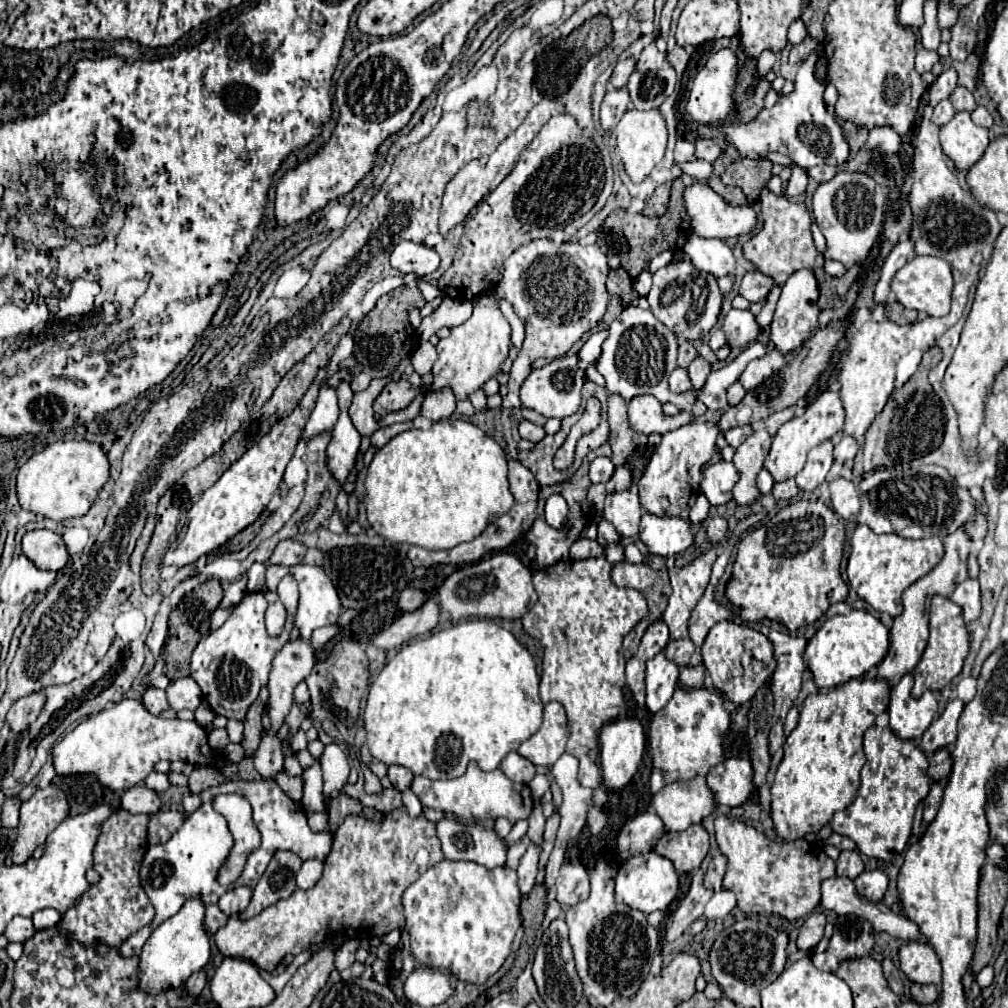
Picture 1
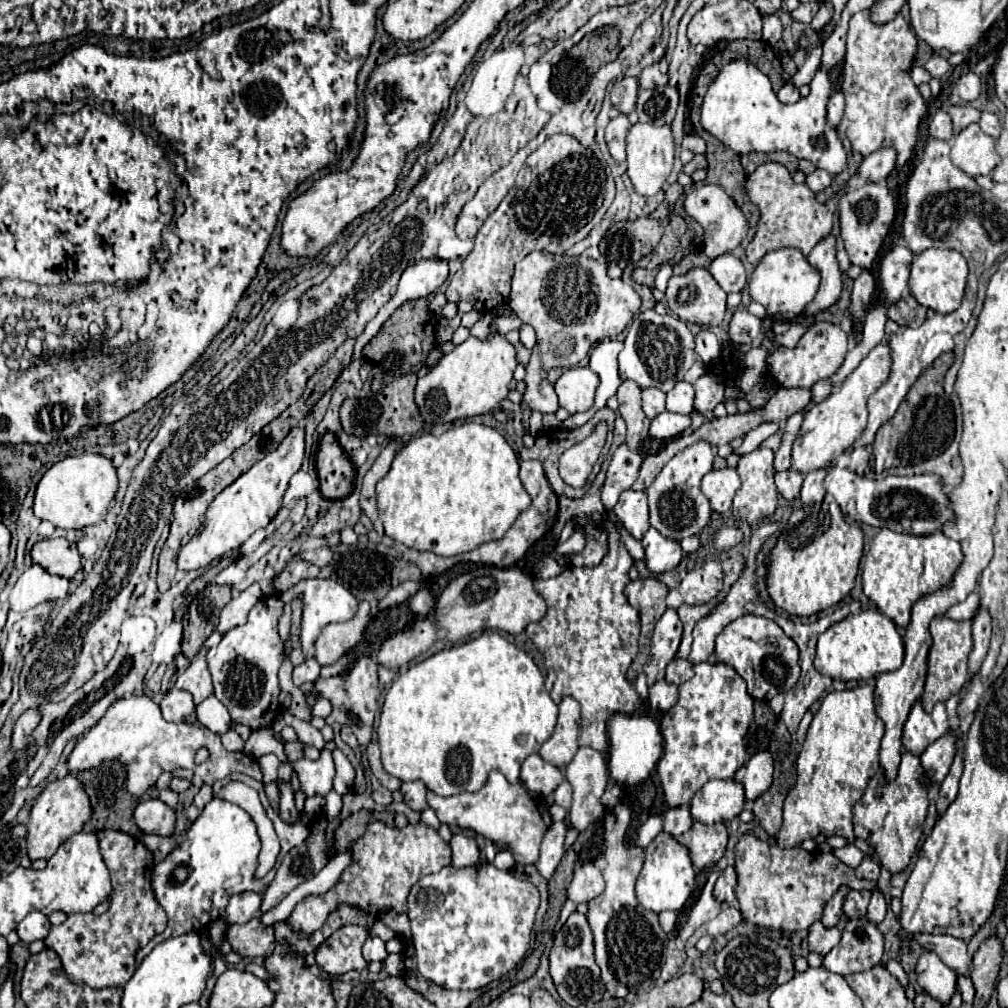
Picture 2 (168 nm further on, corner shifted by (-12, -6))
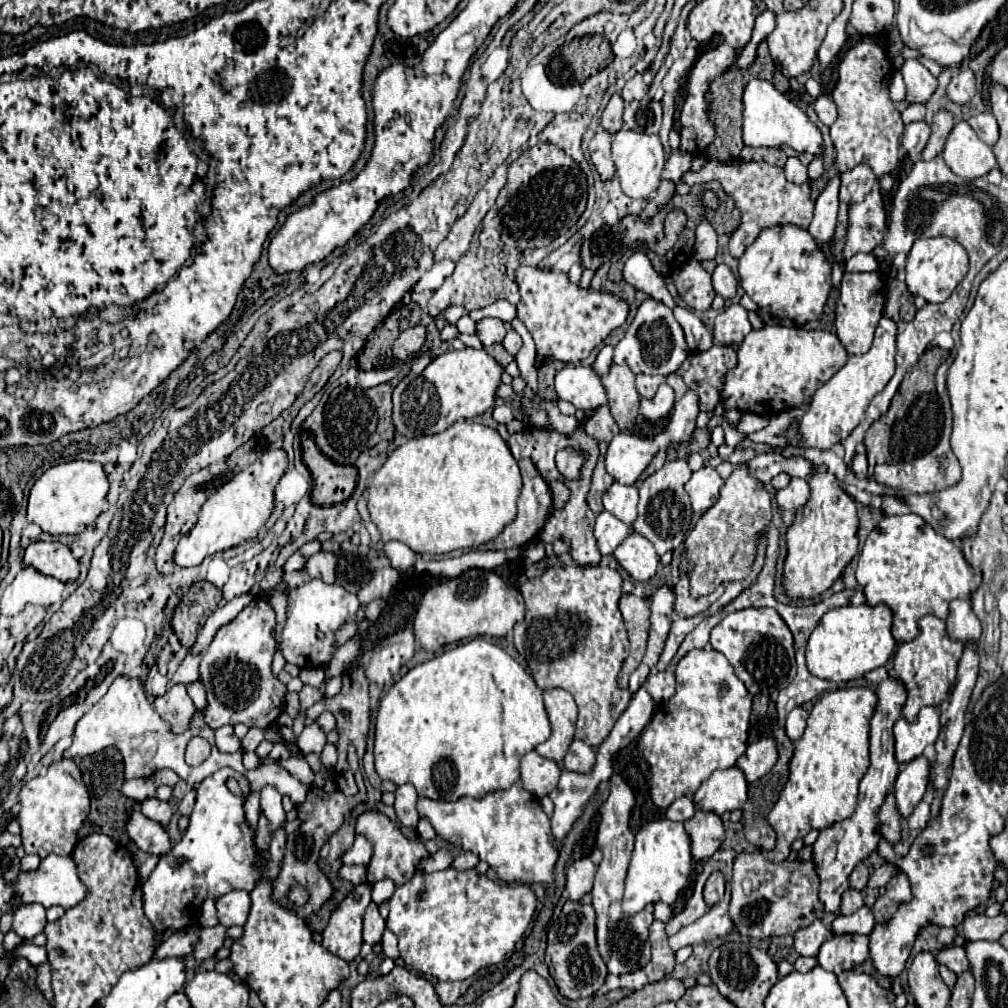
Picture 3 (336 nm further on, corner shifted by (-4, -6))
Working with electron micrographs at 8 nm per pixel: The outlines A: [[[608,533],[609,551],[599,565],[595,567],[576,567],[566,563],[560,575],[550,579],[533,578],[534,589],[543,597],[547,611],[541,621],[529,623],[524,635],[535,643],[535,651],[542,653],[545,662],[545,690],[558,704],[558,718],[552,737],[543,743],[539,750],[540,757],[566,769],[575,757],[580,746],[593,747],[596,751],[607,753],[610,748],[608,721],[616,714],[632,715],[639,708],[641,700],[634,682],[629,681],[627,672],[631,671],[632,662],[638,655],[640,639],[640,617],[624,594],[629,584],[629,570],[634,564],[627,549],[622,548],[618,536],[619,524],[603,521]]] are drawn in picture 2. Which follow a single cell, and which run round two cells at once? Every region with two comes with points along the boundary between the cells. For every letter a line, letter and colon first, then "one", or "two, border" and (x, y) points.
A: two, border (558, 704), (567, 695), (572, 696), (578, 703), (581, 730), (577, 739), (579, 746)

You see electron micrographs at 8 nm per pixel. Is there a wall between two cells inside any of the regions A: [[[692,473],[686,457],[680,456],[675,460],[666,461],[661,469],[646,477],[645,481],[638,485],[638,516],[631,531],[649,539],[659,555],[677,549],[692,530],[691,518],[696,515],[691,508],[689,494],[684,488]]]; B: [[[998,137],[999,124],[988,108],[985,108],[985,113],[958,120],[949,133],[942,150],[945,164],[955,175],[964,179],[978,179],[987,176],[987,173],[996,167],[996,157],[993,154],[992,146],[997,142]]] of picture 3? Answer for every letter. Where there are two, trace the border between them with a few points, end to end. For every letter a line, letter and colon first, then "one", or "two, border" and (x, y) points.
A: one
B: two, border (967, 118), (966, 122), (970, 128), (991, 146)

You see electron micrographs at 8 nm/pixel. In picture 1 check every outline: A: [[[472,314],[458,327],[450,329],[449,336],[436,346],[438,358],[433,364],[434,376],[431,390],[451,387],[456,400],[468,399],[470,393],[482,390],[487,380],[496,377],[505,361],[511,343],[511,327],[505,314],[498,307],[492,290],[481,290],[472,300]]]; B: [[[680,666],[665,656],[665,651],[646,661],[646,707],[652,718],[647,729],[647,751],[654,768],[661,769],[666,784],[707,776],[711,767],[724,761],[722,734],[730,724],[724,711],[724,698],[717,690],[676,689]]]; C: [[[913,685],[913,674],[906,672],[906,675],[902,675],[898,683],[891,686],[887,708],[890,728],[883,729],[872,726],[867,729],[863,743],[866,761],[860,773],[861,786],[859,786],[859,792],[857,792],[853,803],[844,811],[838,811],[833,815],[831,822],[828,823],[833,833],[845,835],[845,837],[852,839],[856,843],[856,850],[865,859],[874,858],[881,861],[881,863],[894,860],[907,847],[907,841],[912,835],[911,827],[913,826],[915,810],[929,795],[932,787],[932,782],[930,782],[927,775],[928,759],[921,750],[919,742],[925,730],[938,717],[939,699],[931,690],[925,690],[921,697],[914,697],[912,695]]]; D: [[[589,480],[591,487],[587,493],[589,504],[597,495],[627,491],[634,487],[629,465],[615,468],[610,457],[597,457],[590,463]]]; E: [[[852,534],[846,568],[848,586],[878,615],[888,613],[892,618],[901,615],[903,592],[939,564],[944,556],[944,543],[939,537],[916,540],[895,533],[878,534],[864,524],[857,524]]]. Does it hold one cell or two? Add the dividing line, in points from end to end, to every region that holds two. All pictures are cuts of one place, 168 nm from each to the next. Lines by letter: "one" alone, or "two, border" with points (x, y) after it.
A: one
B: two, border (676, 689), (666, 703), (652, 714)
C: two, border (889, 728), (898, 736), (912, 738), (918, 743)
D: two, border (616, 468), (605, 482), (591, 484)
E: one

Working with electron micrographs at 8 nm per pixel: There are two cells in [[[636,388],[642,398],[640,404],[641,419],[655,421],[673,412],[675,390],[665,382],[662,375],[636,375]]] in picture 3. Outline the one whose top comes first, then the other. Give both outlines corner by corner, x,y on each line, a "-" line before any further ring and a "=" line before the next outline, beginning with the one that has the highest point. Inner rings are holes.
636,375
636,388
642,399
653,398
654,393
657,393
658,387
665,382
662,375
=
664,382
658,387
657,393
654,393
653,398
641,400
641,419
655,421
668,416
673,412
675,402
675,390

